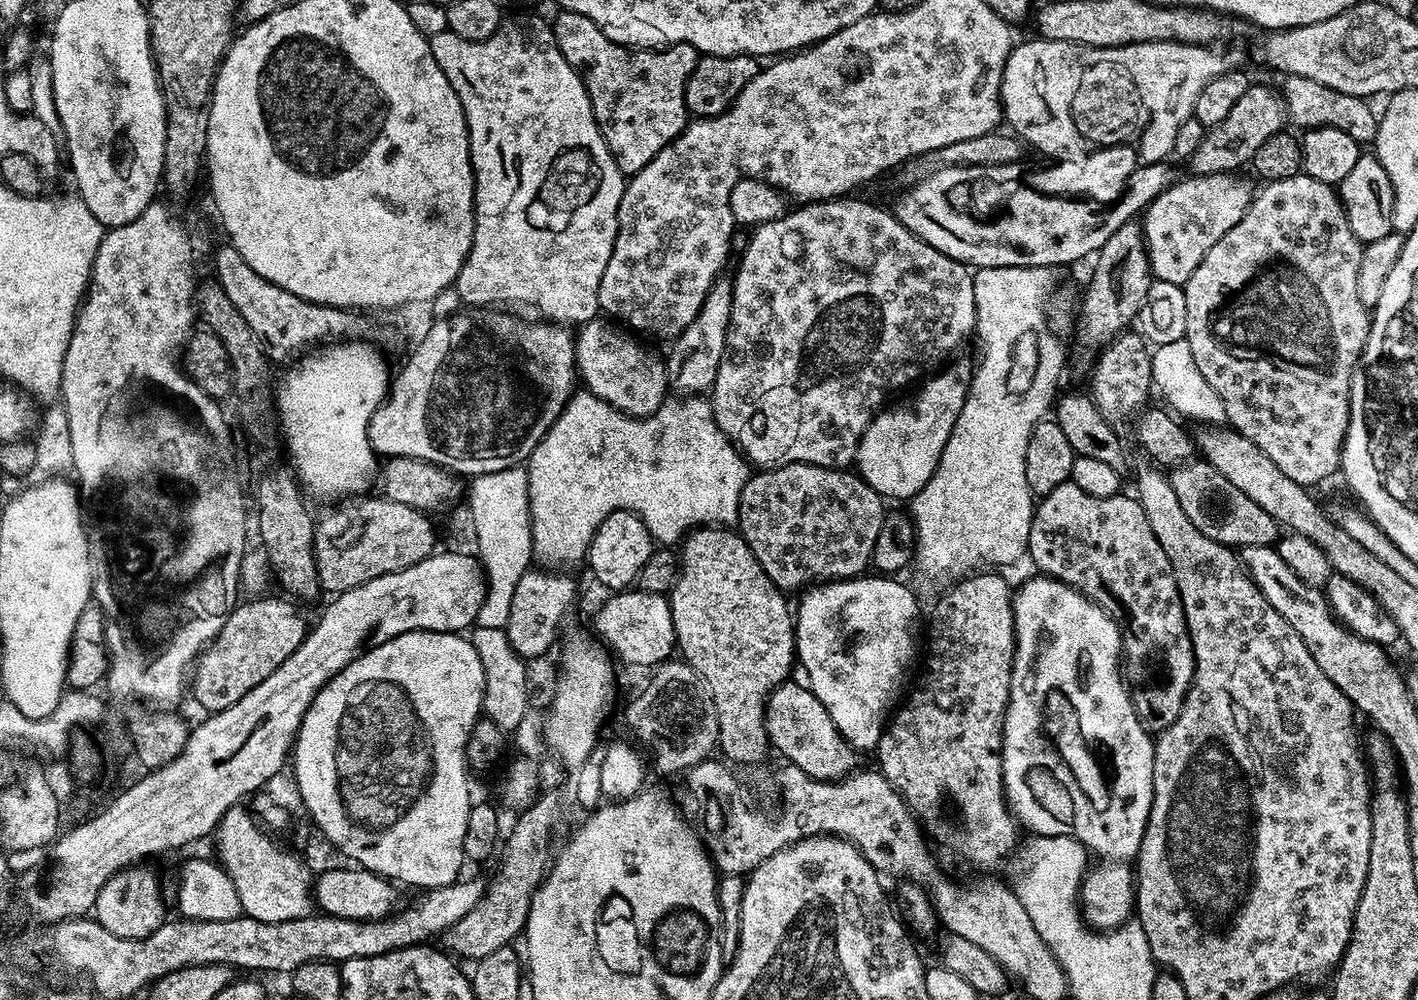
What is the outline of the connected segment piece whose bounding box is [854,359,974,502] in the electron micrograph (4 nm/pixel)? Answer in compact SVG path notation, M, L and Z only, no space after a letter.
M971 359L969 361L959 360L949 363L947 367L935 374L929 375L919 385L920 393L913 400L904 400L901 404L894 405L893 408L891 406L881 408L870 422L870 426L866 426L866 430L858 442L854 468L880 497L893 496L896 500L908 502L913 496L920 493L922 486L926 486L926 482L930 482L930 478L942 458L942 450L954 430L954 422L958 422L958 414L962 414L962 406L966 402L968 387L972 381L973 361Z

